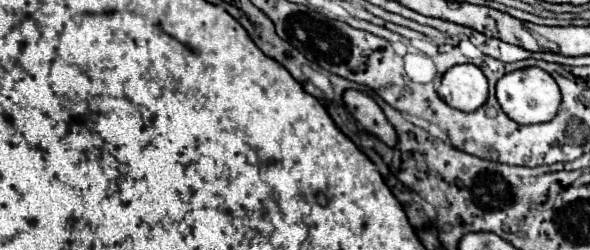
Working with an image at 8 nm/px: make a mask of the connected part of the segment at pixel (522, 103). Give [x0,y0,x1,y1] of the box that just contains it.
[496,68,560,124]

